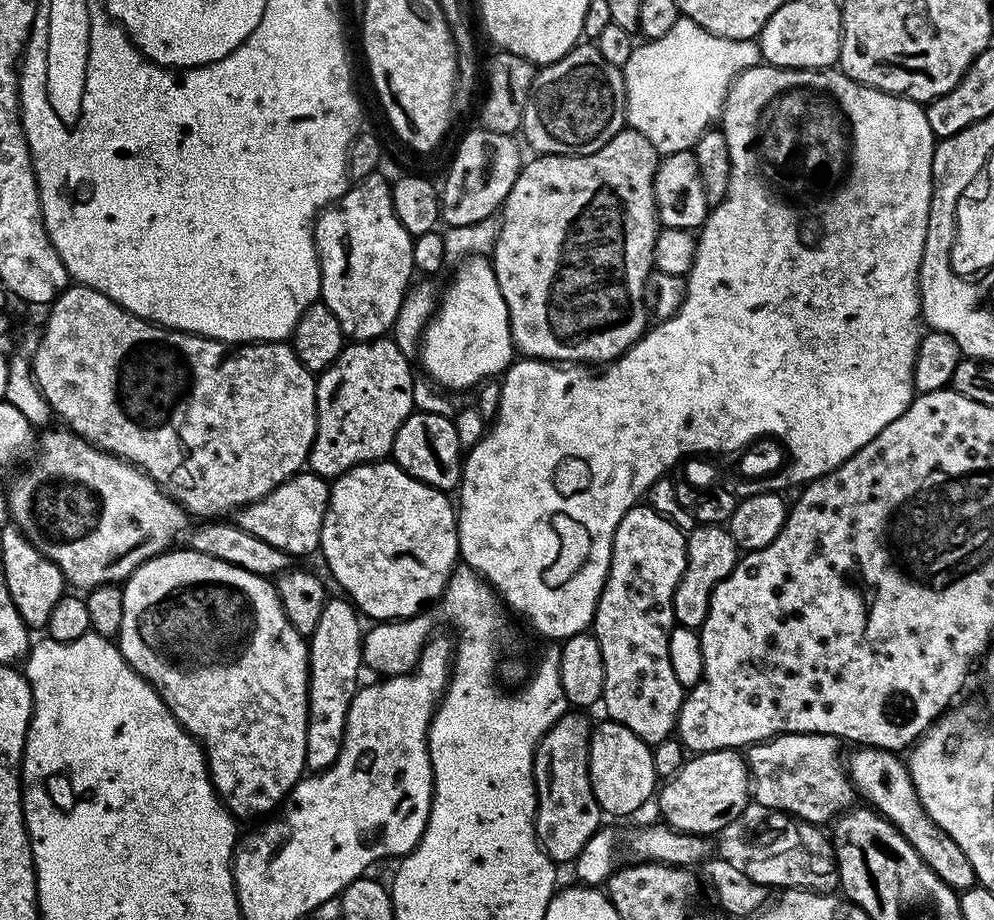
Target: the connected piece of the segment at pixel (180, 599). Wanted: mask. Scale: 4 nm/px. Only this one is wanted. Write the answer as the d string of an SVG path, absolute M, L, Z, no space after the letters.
M181 547L181 552L169 550L145 560L123 581L122 626L118 637L120 653L128 665L143 678L155 692L166 702L174 718L194 737L208 758L208 773L224 807L237 818L243 816L260 816L272 814L288 798L288 791L305 775L306 769L306 726L308 725L308 640L294 630L282 610L282 602L276 593L276 585L267 576L250 574L230 562L210 558L191 548Z

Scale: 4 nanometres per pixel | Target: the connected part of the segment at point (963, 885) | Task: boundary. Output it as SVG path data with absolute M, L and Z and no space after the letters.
M860 746L855 749L852 757L847 757L846 767L848 779L852 781L855 795L860 796L861 801L867 802L875 811L879 812L884 819L890 821L901 834L918 850L922 862L946 882L946 886L957 890L971 888L977 883L974 874L974 866L970 866L970 858L962 851L962 846L942 830L924 812L920 805L920 799L916 797L916 791L912 789L912 780L908 777L908 765L903 759L900 760L891 748L874 748L871 746Z

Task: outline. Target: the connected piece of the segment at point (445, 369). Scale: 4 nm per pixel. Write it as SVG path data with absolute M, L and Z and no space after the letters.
M469 256L457 268L460 269L453 274L448 289L443 289L436 311L424 328L418 359L424 363L429 381L441 389L460 392L503 377L508 365L513 363L514 345L506 298L498 290L491 259Z

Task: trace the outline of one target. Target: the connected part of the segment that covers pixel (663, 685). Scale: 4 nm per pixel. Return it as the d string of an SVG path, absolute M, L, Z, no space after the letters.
M647 506L631 508L622 518L622 522L618 522L618 526L616 527L614 542L612 543L612 561L608 567L608 577L604 583L600 601L596 604L596 617L592 619L590 625L591 631L594 633L596 641L598 642L598 646L602 650L602 666L604 667L604 695L602 697L602 708L605 708L605 710L608 711L607 715L611 717L611 719L617 720L619 724L626 726L634 734L638 734L638 738L642 738L649 746L660 744L675 733L676 720L680 717L680 707L682 706L682 702L686 695L686 689L681 686L678 682L678 677L674 675L674 666L670 666L670 646L668 645L668 634L676 624L676 615L672 609L674 590L682 578L685 566L685 533L680 532L678 526L666 522L666 518L662 518L662 514L658 514L652 508Z

